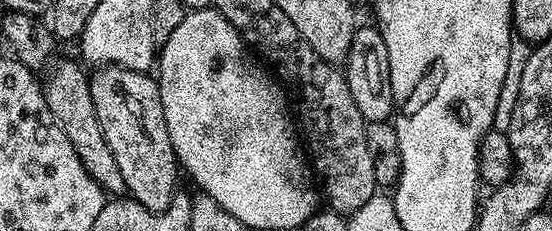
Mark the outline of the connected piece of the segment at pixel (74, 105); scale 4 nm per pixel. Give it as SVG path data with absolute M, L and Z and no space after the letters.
M51 60L44 73L46 81L44 77L41 82L48 111L52 111L54 122L62 128L64 135L68 135L68 143L72 143L80 163L84 163L84 169L88 171L88 175L92 175L92 179L96 179L98 186L110 195L125 194L124 175L120 175L120 167L116 167L112 150L109 149L108 143L104 143L104 131L100 131L100 119L96 119L96 103L92 103L87 70L77 60L76 62L58 60Z

